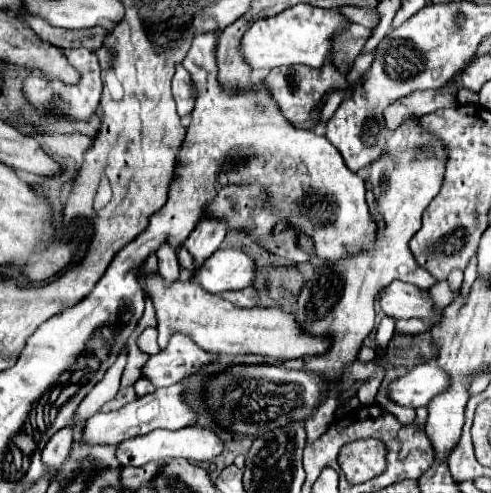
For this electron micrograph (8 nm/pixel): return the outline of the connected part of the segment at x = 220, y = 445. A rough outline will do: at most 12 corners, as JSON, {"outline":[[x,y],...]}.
{"outline":[[212,428],[158,430],[118,444],[124,466],[220,456]]}

